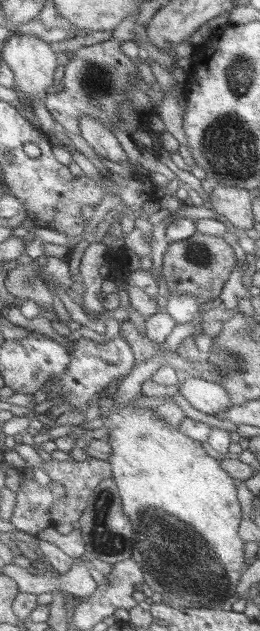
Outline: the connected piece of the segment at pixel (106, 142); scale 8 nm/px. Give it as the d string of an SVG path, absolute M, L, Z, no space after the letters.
M87 117L81 125L81 135L97 155L115 163L126 163L128 159L119 137L97 118Z

